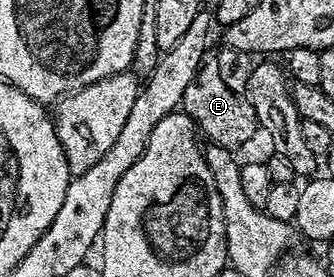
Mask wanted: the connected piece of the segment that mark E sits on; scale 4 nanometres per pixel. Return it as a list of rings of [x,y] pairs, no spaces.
[[[223,45],[221,49],[207,53],[198,74],[185,89],[180,106],[194,120],[195,127],[207,134],[211,143],[238,152],[260,130],[258,117],[250,103],[250,77],[255,63],[251,55],[233,50],[231,46]]]

